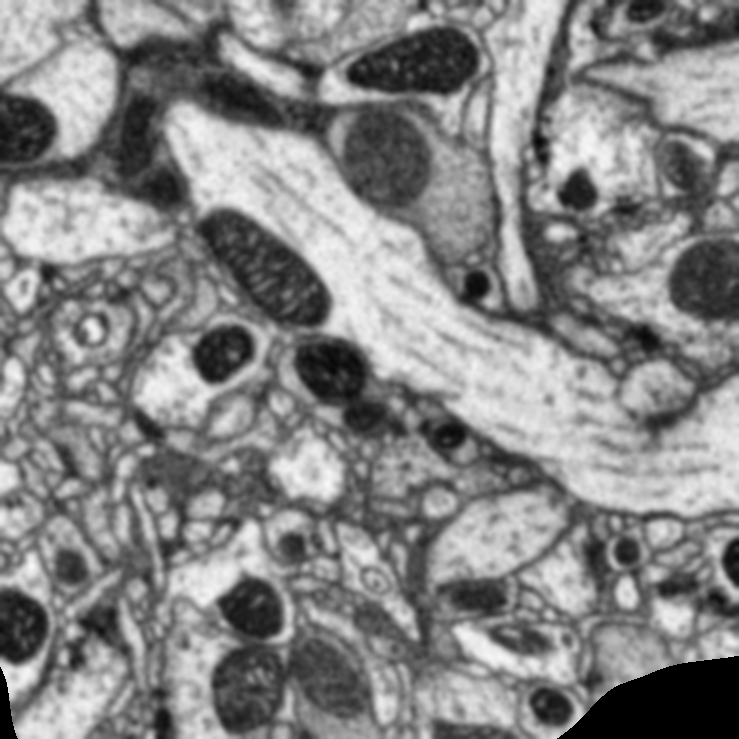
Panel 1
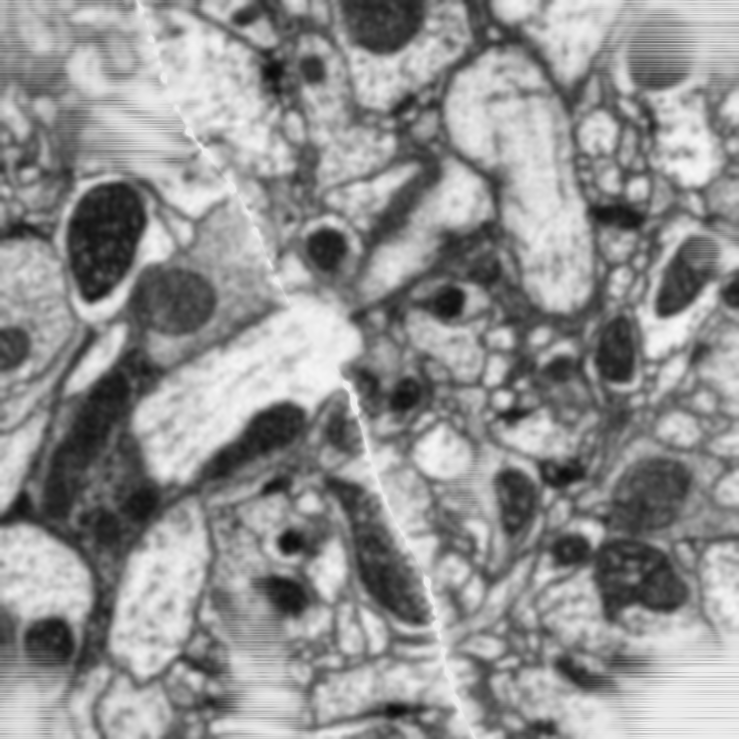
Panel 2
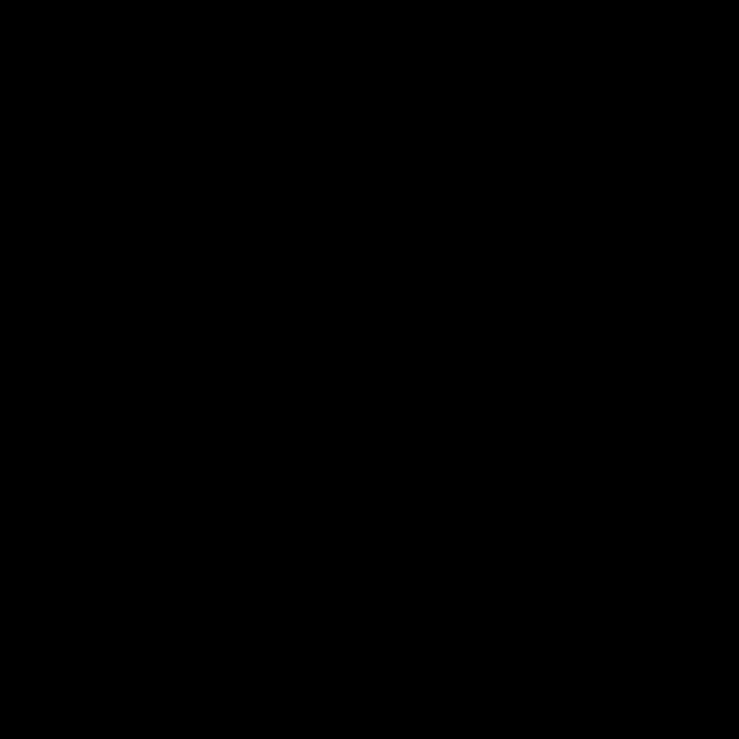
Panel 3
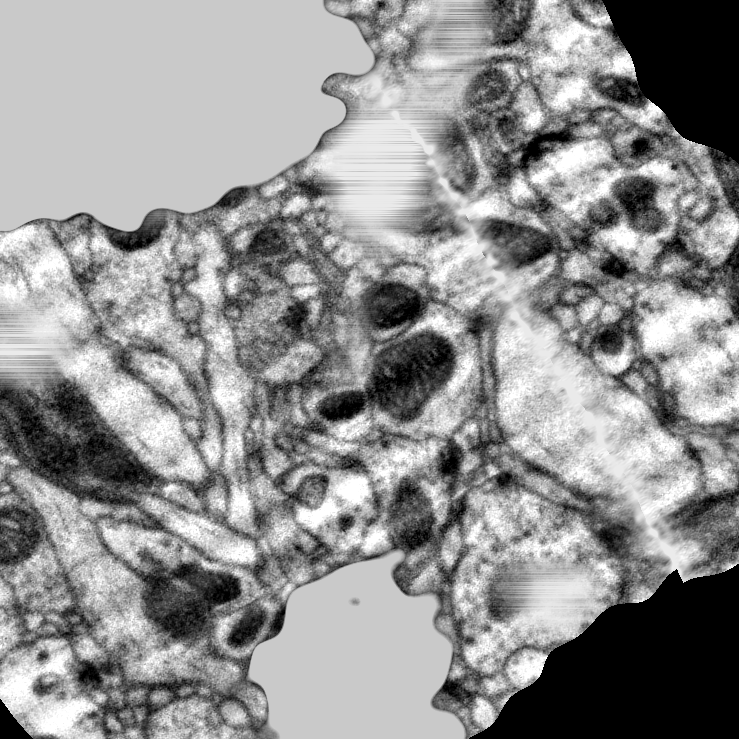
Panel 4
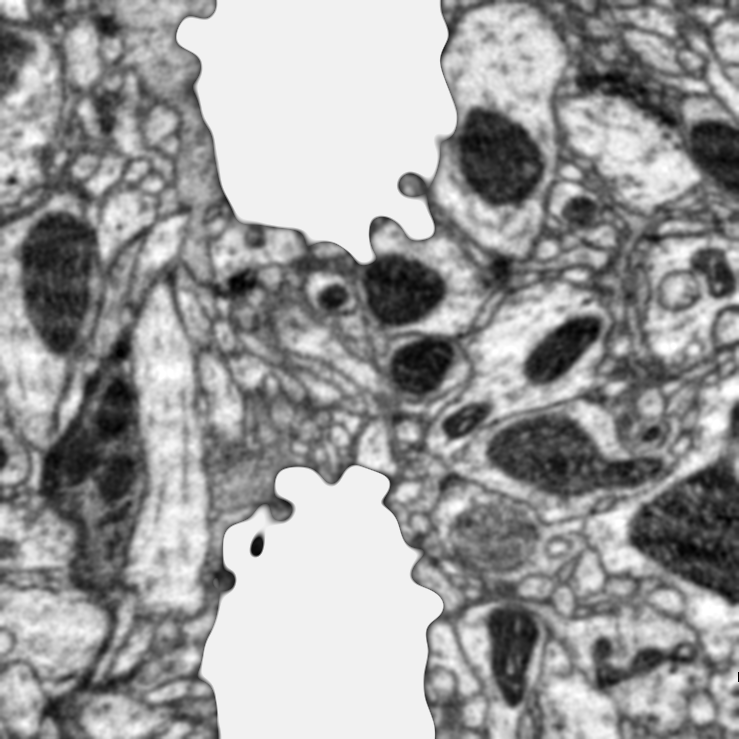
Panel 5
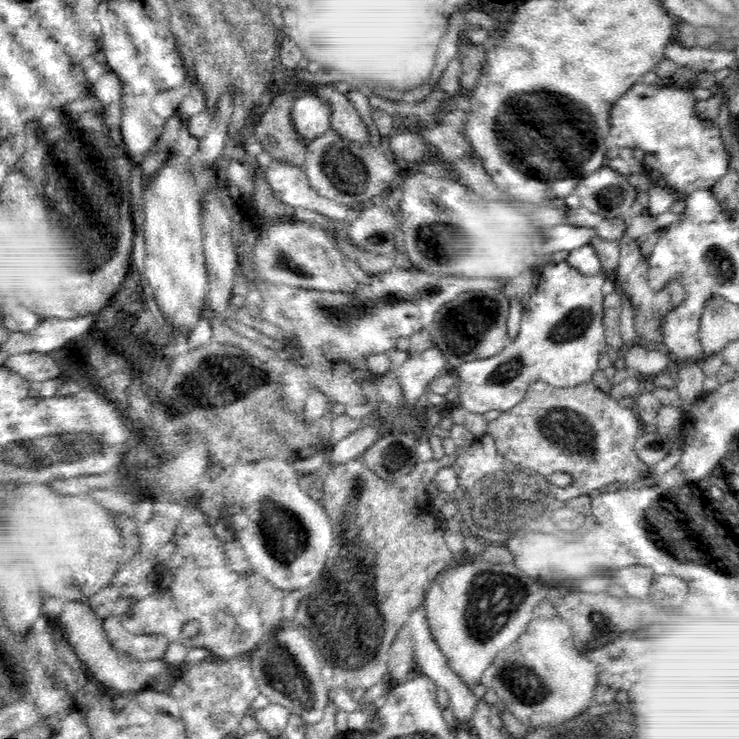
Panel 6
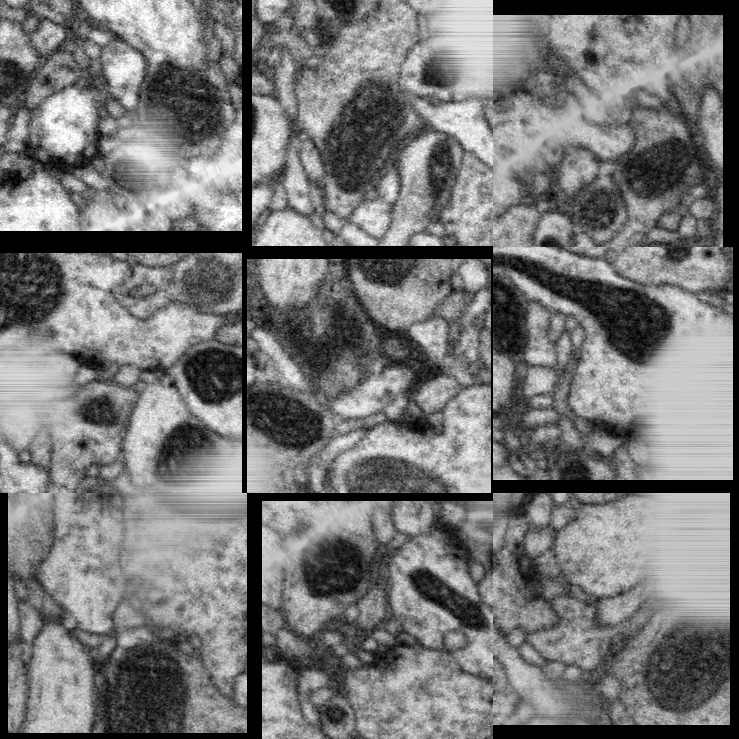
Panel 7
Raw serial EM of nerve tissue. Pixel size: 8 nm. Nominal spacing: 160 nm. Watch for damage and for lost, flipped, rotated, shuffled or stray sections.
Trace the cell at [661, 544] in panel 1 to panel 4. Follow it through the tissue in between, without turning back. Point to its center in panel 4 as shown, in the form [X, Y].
[614, 351]

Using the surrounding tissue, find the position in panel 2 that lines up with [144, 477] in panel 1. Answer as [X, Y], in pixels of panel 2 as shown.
[415, 622]

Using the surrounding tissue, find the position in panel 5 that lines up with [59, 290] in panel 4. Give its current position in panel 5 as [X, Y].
[182, 573]

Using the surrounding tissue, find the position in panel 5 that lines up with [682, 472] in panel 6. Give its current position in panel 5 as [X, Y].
[680, 473]

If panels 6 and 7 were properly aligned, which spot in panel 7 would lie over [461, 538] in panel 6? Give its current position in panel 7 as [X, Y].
[262, 62]

